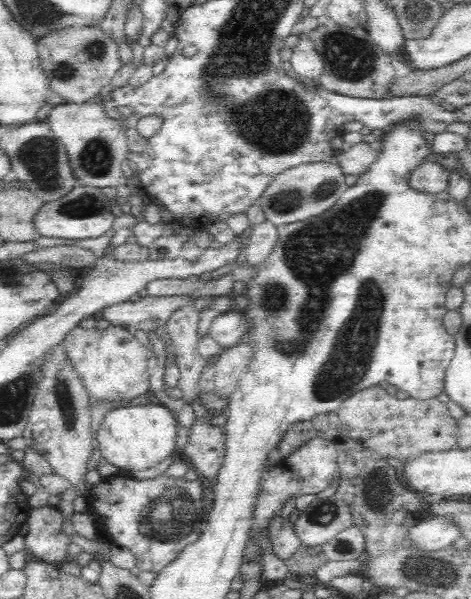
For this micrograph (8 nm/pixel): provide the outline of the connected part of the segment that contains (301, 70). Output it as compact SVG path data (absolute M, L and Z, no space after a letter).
M300 32L302 38L293 48L291 66L294 72L306 82L313 82L321 78L323 74L323 59L312 45L312 40L307 33Z

